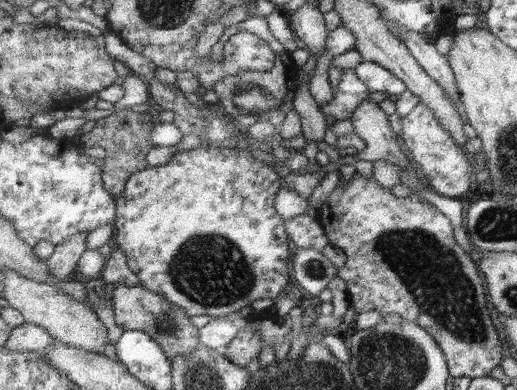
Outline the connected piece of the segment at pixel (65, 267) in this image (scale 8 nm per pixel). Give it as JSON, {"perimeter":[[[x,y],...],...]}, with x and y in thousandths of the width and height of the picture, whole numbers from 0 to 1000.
{"perimeter":[[[166,592],[139,603],[106,636],[104,651],[91,674],[97,679],[97,700],[104,705],[108,721],[143,710],[159,654],[170,641],[172,597]]]}

